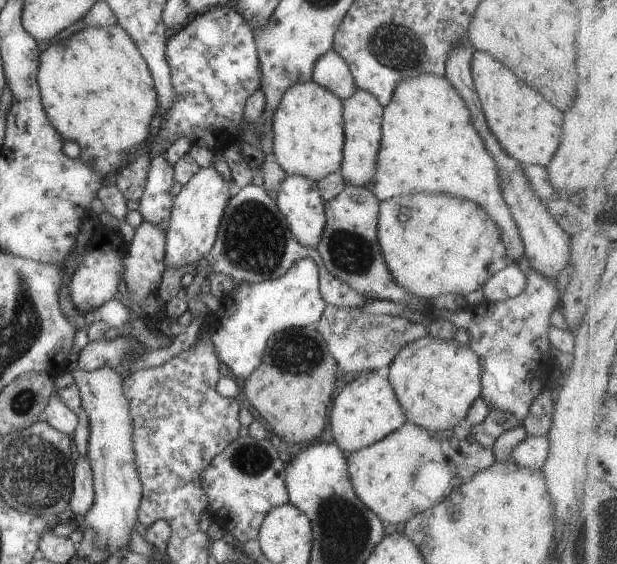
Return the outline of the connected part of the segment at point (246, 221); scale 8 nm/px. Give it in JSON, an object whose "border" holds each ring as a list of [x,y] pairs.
{"border":[[[252,184],[235,191],[235,195],[230,198],[225,208],[210,252],[202,256],[198,262],[194,262],[189,269],[194,274],[201,271],[220,272],[230,277],[234,286],[240,286],[242,282],[258,284],[265,280],[280,278],[294,266],[297,260],[302,258],[311,258],[316,262],[319,288],[326,305],[362,308],[366,302],[369,302],[367,296],[354,292],[348,284],[344,284],[342,280],[334,278],[328,272],[317,249],[306,248],[294,240],[287,218],[278,208],[275,197],[263,187]]]}

